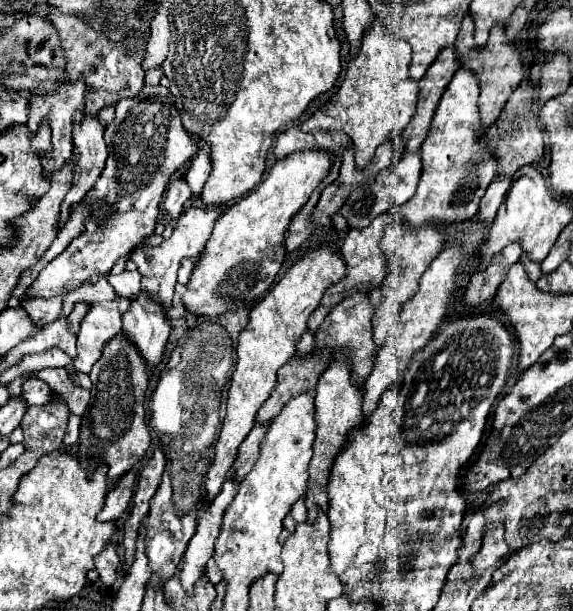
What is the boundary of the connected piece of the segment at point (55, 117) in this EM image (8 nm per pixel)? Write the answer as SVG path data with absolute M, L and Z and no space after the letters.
M64 79L62 83L58 83L58 89L52 93L54 97L42 97L42 95L32 95L28 99L28 127L32 131L38 129L40 121L46 117L50 121L52 127L52 153L50 157L42 157L42 165L46 165L46 177L50 177L56 169L60 169L64 165L64 161L72 155L72 127L74 123L78 123L78 105L82 105L84 101L84 93L86 93L86 83L84 79L76 79L76 81L68 81Z

